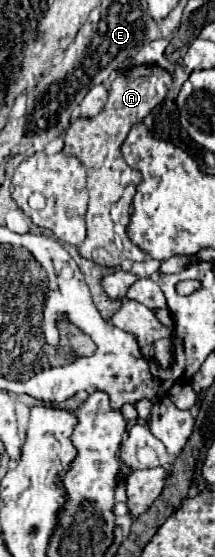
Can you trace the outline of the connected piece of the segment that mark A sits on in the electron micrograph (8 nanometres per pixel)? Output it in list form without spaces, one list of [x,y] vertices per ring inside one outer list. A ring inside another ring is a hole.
[[[137,66],[137,68],[129,68],[125,74],[117,76],[109,88],[109,100],[105,104],[105,108],[95,116],[95,118],[77,118],[67,130],[65,130],[65,148],[63,154],[69,156],[79,156],[81,162],[87,166],[87,190],[89,190],[89,208],[87,208],[87,238],[85,242],[79,246],[79,254],[99,266],[109,266],[109,268],[117,268],[121,264],[121,260],[129,258],[133,262],[143,262],[145,260],[145,252],[135,246],[127,234],[129,228],[129,204],[133,202],[135,190],[141,182],[141,174],[131,168],[123,154],[121,154],[121,144],[125,142],[129,130],[133,128],[133,124],[141,122],[157,104],[161,104],[167,96],[171,88],[171,76],[167,70],[159,68],[159,66]]]

